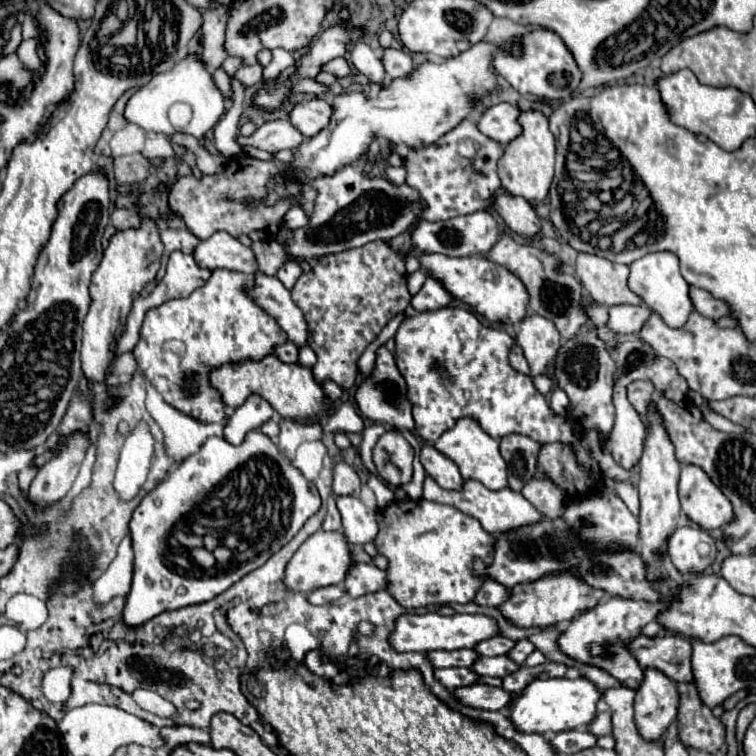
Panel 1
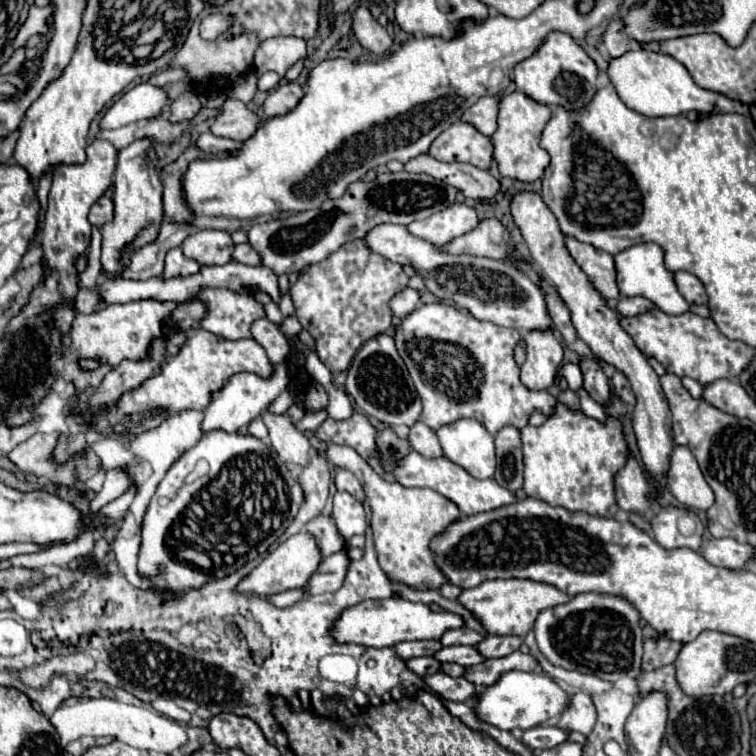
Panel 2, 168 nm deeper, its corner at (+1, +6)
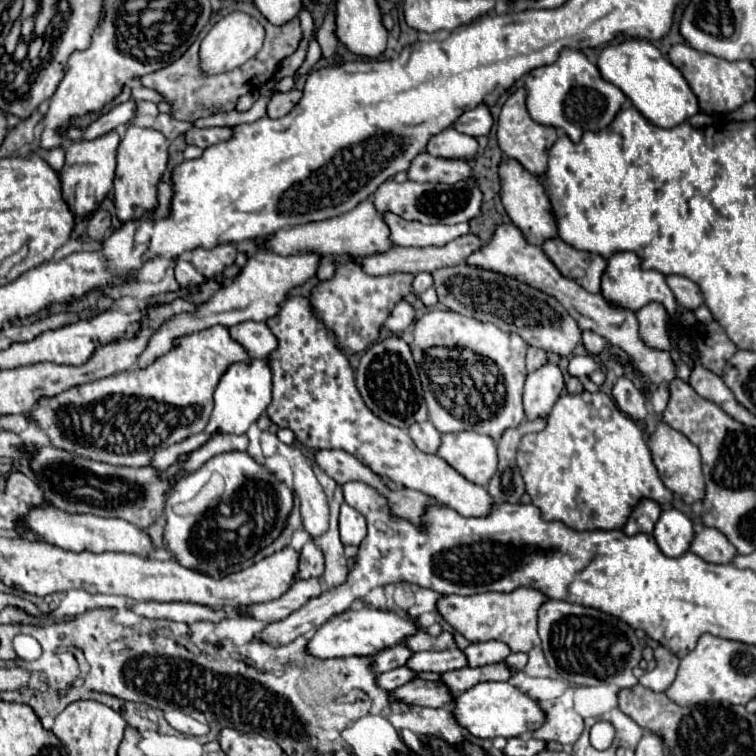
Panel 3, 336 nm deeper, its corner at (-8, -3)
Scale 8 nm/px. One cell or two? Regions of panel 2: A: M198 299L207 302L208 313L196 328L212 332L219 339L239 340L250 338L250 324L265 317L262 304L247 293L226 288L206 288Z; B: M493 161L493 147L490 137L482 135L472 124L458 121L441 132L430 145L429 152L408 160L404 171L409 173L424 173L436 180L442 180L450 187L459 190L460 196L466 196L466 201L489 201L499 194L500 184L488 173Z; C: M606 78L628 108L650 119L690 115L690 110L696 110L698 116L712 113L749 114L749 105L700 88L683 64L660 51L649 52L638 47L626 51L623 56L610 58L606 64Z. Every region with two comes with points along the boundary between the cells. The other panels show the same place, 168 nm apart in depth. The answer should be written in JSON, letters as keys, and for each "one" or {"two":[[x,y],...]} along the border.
{"A":"one","B":{"two":[[426,153],[442,161],[471,163],[486,171]]},"C":"one"}

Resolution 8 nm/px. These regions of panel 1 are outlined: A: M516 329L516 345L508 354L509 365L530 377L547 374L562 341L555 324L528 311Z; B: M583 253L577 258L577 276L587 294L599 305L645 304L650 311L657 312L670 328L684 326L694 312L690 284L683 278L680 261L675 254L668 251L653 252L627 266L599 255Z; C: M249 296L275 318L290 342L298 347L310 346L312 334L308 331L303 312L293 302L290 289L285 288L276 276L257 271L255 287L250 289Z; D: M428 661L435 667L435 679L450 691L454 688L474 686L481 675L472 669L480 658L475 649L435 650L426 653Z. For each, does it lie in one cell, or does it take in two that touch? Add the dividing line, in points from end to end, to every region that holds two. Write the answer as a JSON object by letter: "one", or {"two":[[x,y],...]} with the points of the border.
{"A":{"two":[[516,345],[526,359],[530,374]]},"B":{"two":[[630,266],[627,284],[644,303]]},"C":"one","D":{"two":[[471,668],[460,666],[439,667],[435,669]]}}

